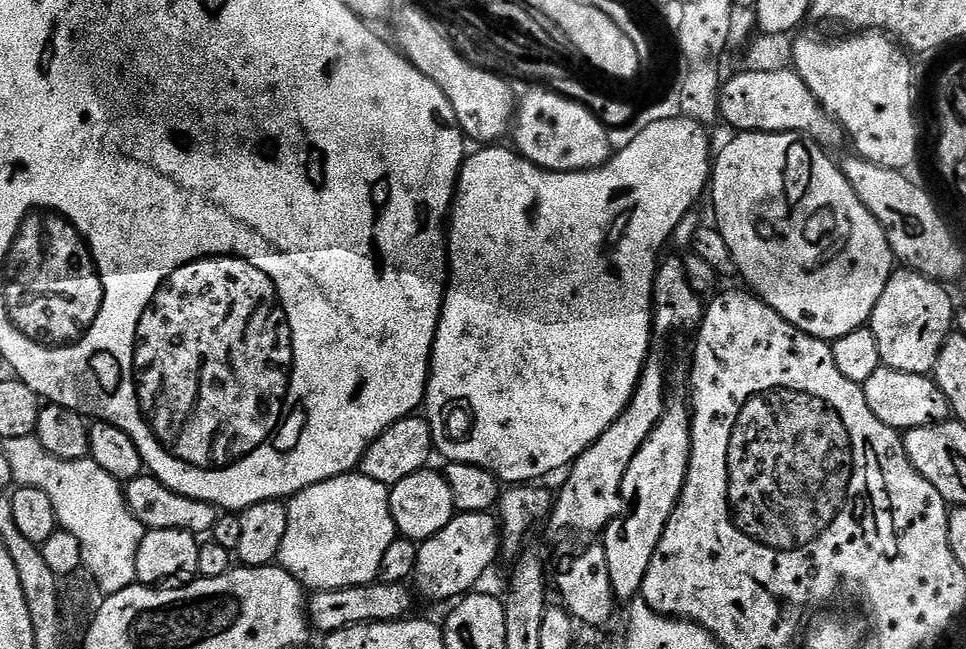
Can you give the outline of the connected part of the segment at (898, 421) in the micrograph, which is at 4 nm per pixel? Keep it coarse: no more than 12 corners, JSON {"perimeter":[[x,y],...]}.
{"perimeter":[[882,366],[862,387],[891,428],[943,424],[950,409],[931,375]]}

